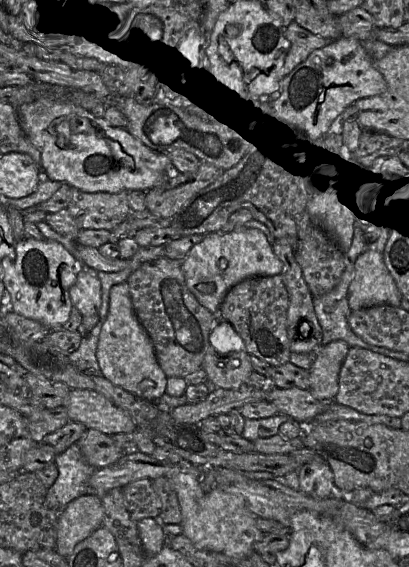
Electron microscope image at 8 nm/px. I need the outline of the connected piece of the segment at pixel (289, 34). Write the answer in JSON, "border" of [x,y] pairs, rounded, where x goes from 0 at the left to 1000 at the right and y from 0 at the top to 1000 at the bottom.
{"border":[[[719,37],[694,49],[694,63],[711,81],[685,125],[687,141],[726,115],[746,108],[768,88],[782,86],[812,72],[758,58]]]}

